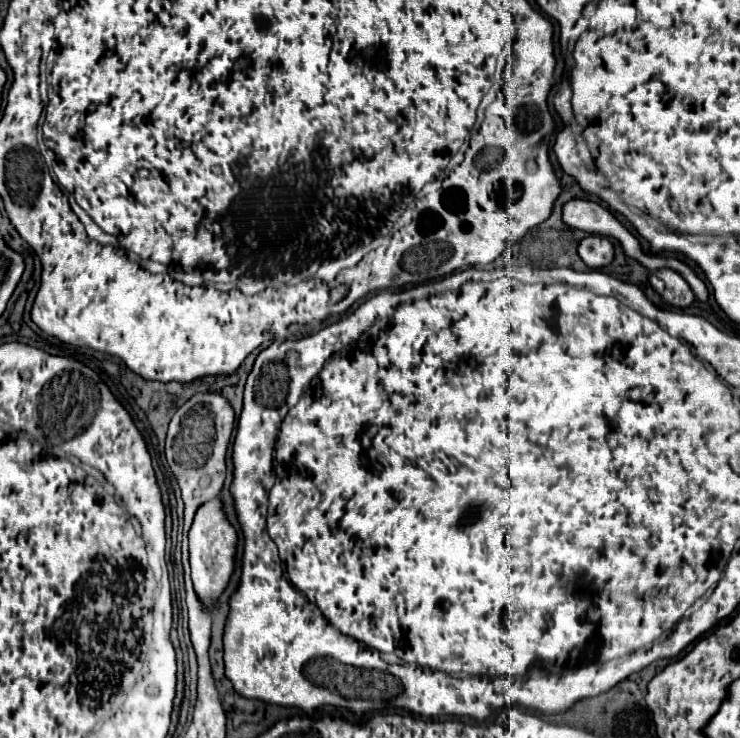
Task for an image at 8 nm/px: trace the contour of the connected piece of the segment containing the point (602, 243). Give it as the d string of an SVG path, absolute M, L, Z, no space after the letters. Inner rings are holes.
M588 235L580 241L578 245L578 255L582 257L582 261L592 267L592 269L600 269L612 263L614 259L614 245L610 243L608 237L602 235Z

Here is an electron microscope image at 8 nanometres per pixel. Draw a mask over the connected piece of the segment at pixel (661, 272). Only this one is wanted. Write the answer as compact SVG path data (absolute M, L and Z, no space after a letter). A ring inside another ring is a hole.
M658 269L650 273L650 285L664 297L666 303L686 309L696 297L686 279L674 269Z

